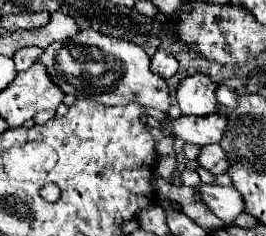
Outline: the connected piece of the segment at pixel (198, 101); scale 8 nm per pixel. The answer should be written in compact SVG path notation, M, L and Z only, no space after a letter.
M196 73L192 77L186 77L180 81L176 89L176 101L184 115L212 115L216 107L216 83Z

